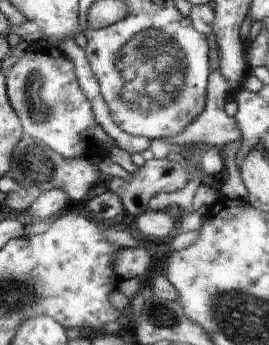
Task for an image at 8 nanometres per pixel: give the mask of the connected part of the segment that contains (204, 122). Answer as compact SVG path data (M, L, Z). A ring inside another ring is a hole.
M220 68L214 69L208 80L206 106L196 116L186 131L178 136L168 136L165 141L174 146L209 145L224 147L229 142L240 140L242 131L238 128L235 117L230 117L224 107L227 94L231 91L228 80L220 74Z

